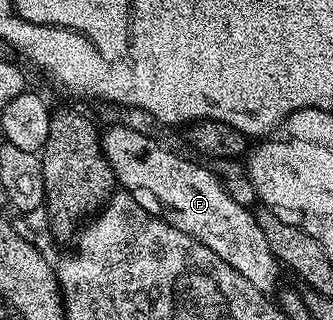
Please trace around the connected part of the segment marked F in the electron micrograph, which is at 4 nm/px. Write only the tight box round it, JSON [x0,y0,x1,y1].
[100,123,282,294]

